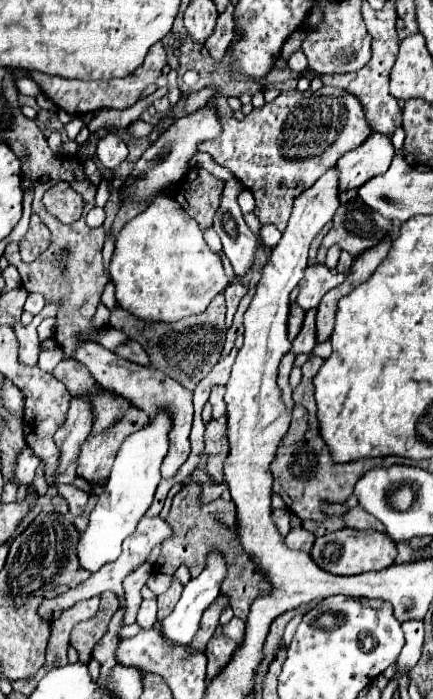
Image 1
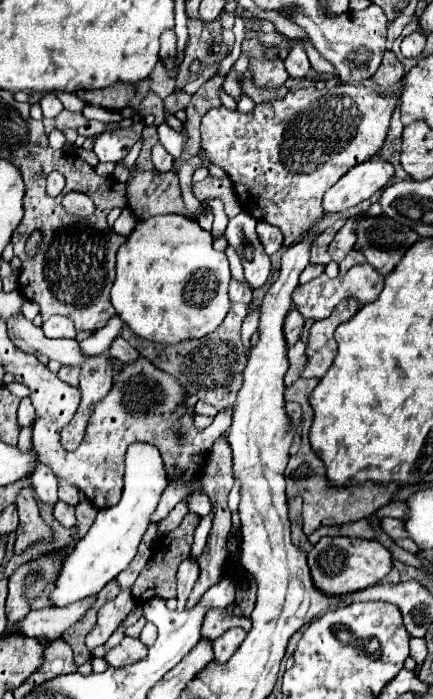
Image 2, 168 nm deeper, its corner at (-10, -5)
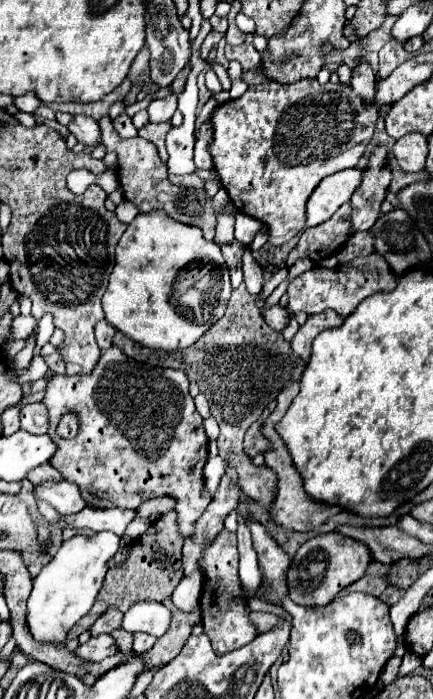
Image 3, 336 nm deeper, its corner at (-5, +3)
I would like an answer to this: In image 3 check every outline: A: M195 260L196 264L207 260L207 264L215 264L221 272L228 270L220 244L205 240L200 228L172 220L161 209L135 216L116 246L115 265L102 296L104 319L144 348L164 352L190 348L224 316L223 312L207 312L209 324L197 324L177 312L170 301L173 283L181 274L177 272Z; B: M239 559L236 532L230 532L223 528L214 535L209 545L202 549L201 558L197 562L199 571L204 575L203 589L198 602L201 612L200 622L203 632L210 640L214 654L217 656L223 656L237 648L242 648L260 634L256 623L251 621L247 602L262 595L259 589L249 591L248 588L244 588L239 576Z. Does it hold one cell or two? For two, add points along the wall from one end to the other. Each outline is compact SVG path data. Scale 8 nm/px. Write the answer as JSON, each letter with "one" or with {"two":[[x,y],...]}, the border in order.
{"A":"one","B":"one"}

